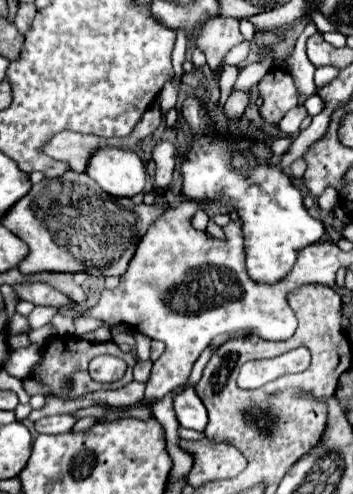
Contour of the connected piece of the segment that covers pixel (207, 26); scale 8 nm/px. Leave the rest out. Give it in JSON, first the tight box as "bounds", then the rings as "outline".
{"bounds":[195,16,243,74],"outline":[[[213,16],[213,20],[207,20],[199,26],[195,36],[195,46],[203,50],[207,66],[217,74],[223,68],[223,58],[227,56],[227,52],[239,42],[243,42],[243,36],[239,32],[237,18]]]}

